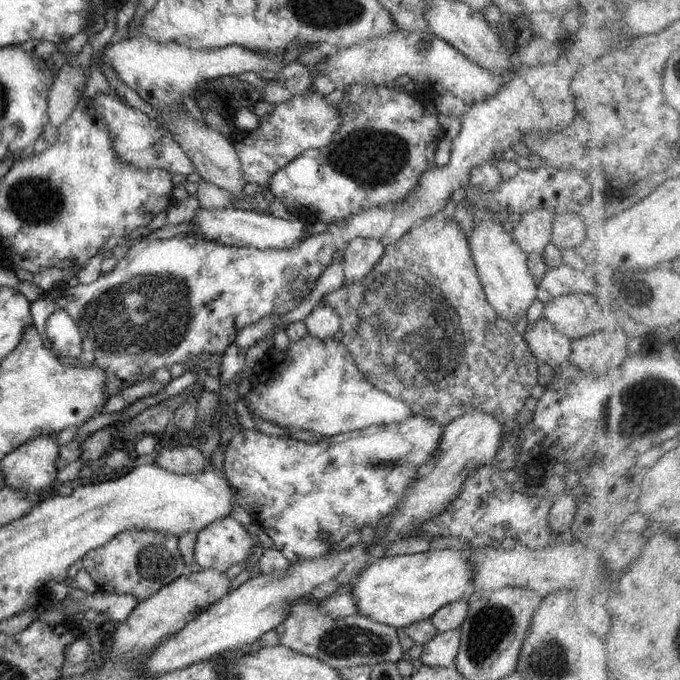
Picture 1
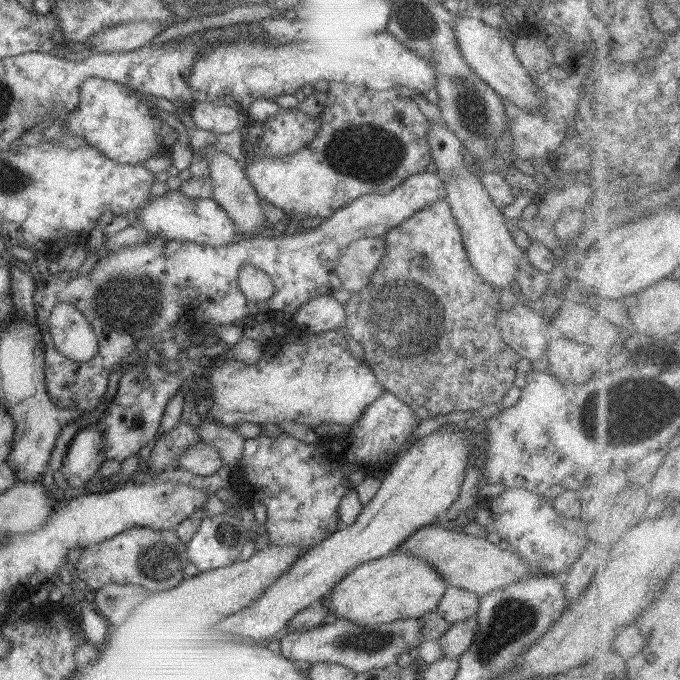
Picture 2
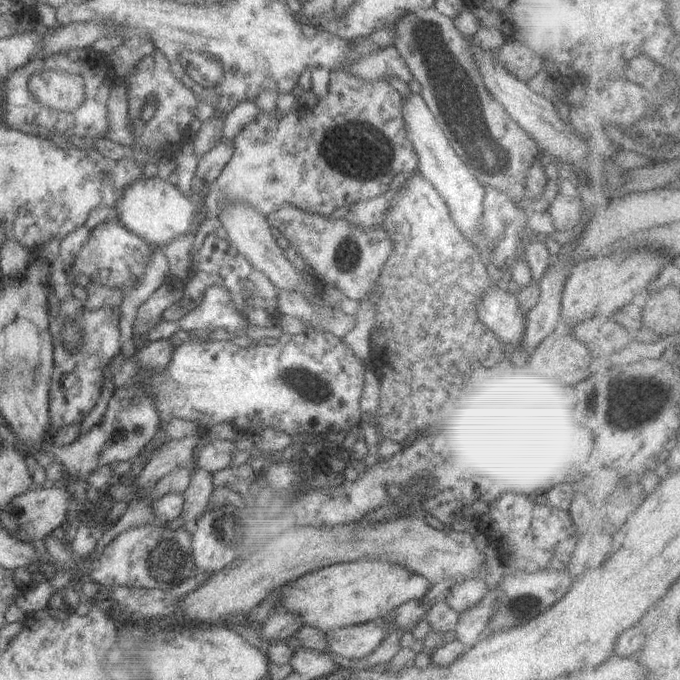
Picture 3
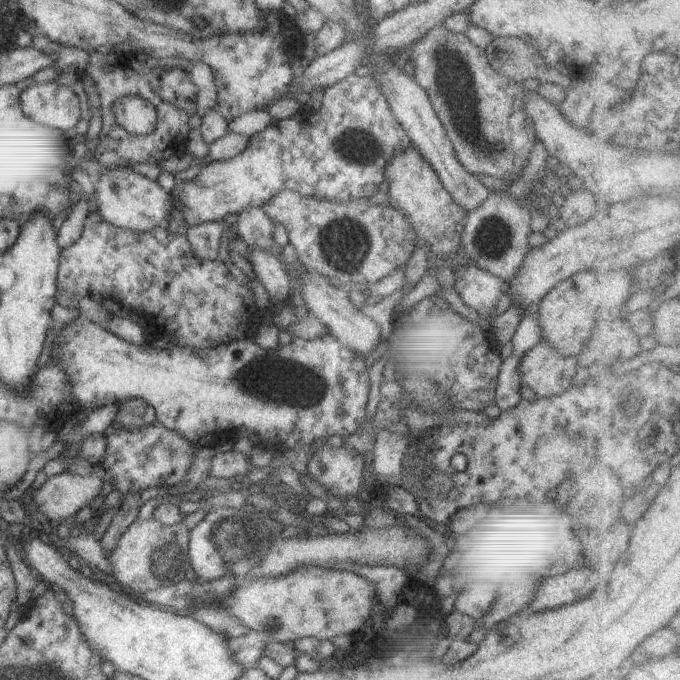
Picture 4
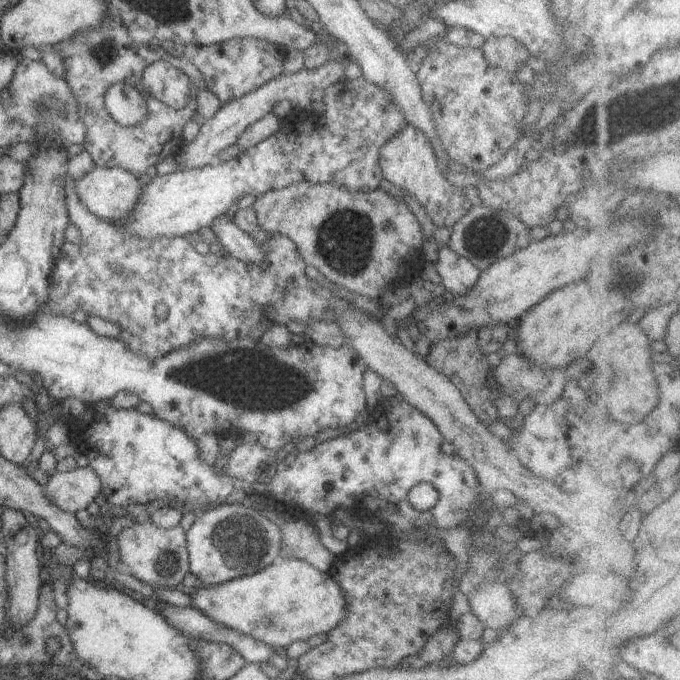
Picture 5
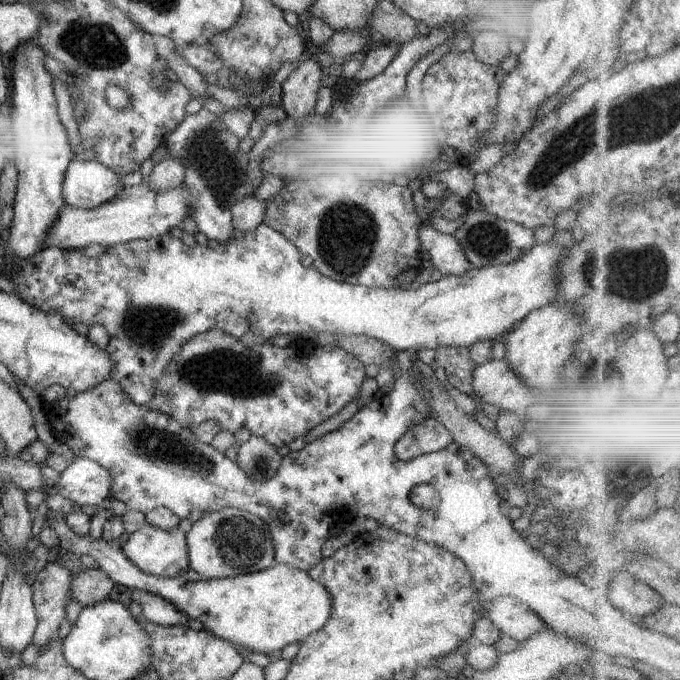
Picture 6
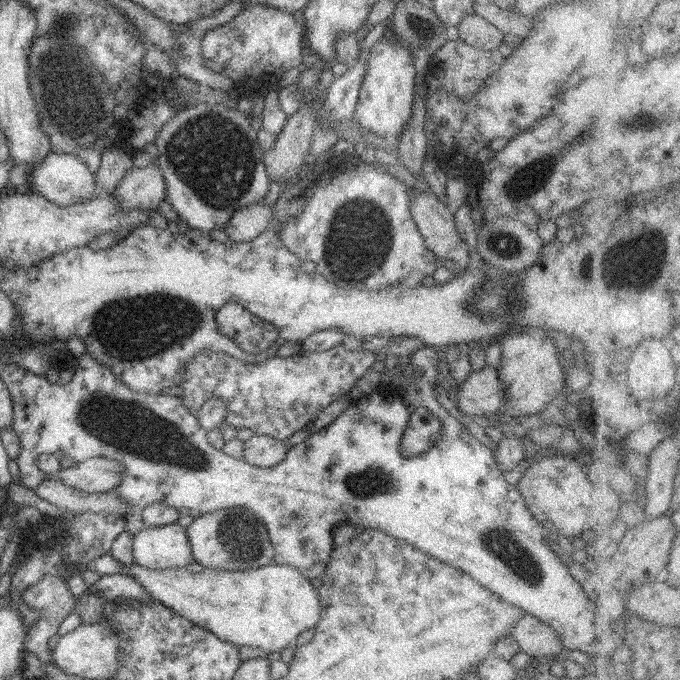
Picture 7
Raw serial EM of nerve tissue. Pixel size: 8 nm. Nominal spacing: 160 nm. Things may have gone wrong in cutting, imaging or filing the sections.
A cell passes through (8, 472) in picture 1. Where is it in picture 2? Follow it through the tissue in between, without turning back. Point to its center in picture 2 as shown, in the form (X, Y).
(18, 364)

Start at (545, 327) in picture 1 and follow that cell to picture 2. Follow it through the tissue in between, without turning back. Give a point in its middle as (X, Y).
(523, 329)

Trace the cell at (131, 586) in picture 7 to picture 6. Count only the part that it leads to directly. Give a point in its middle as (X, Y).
(156, 610)

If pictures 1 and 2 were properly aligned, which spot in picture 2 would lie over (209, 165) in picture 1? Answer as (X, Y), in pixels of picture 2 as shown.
(210, 159)

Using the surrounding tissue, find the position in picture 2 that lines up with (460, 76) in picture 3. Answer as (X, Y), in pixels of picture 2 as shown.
(466, 72)

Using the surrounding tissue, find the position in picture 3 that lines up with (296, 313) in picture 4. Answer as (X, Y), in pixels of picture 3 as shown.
(290, 316)

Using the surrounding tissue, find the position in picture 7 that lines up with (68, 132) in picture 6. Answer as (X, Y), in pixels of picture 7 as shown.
(57, 124)

